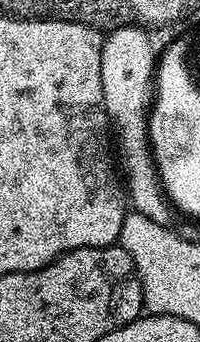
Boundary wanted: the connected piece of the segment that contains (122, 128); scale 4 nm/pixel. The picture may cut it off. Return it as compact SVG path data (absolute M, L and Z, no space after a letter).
M137 24L108 31L102 44L103 104L115 139L115 162L123 175L128 205L136 213L147 216L147 220L168 223L171 202L166 197L149 145L151 99L155 93L155 52L153 56L153 42L144 32Z

